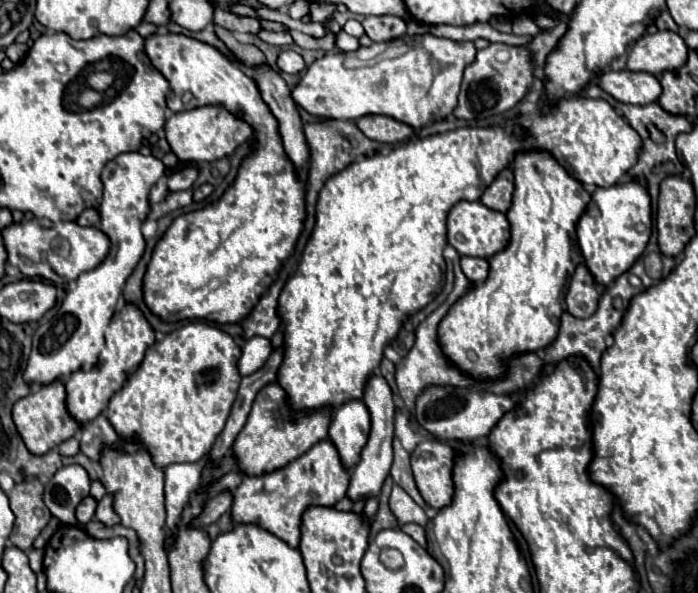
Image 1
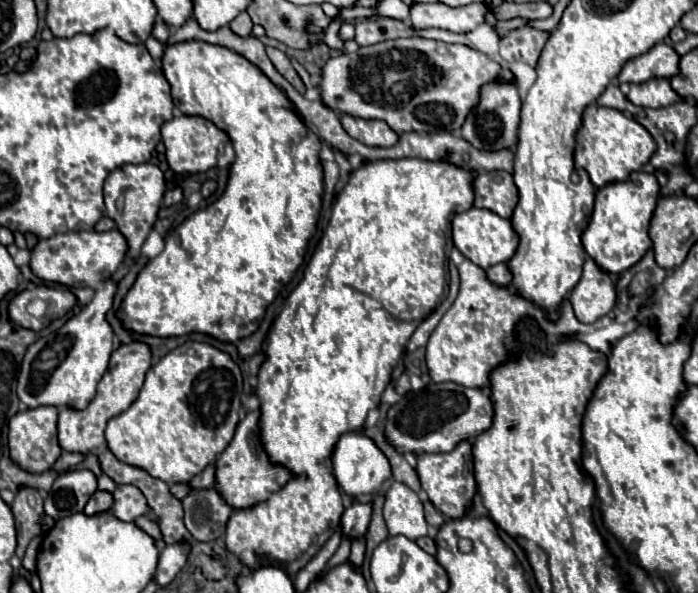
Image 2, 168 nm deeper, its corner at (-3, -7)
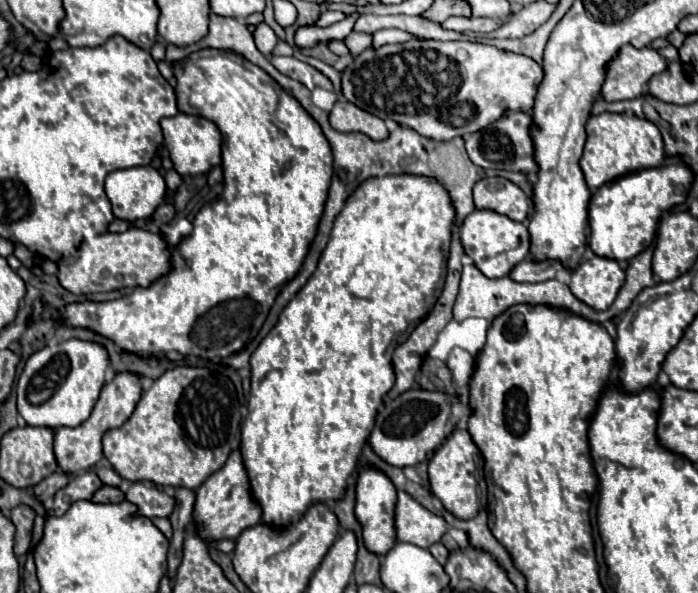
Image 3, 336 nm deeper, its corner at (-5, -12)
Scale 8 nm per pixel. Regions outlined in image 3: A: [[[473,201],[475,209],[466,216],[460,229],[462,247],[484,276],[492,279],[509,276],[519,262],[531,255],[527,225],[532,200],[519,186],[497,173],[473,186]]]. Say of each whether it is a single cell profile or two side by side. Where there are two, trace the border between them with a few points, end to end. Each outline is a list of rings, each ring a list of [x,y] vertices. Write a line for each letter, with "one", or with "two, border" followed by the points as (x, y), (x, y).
A: two, border (475, 209), (492, 209), (507, 215), (511, 219), (527, 222)

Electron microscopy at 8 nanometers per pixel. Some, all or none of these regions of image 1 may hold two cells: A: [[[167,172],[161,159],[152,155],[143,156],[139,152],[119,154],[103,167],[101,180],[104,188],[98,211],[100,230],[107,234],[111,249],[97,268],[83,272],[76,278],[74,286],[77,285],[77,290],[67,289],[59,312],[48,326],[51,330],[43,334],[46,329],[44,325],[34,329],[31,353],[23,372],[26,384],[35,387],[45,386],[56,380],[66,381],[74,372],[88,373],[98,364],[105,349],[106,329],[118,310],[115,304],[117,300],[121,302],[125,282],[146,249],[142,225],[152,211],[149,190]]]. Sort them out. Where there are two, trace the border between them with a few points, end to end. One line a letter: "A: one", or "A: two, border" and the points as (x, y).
A: one

